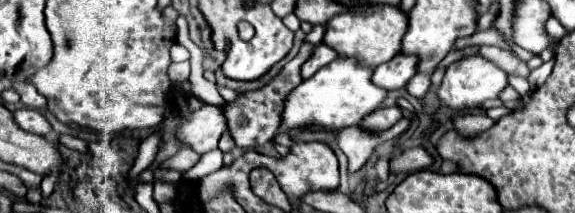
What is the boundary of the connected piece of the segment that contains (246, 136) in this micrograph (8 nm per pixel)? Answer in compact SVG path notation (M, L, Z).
M302 43L298 55L282 67L280 75L272 83L268 83L266 87L262 87L258 91L242 93L242 95L238 95L238 99L234 99L230 103L224 103L222 109L224 109L224 115L228 119L228 131L232 133L238 147L254 149L254 147L260 147L260 145L268 143L276 135L276 131L280 127L280 117L282 117L282 111L284 111L284 101L286 101L288 93L292 91L292 87L300 85L300 81L302 81L300 67L306 59L310 59L312 51L314 51L314 45Z

